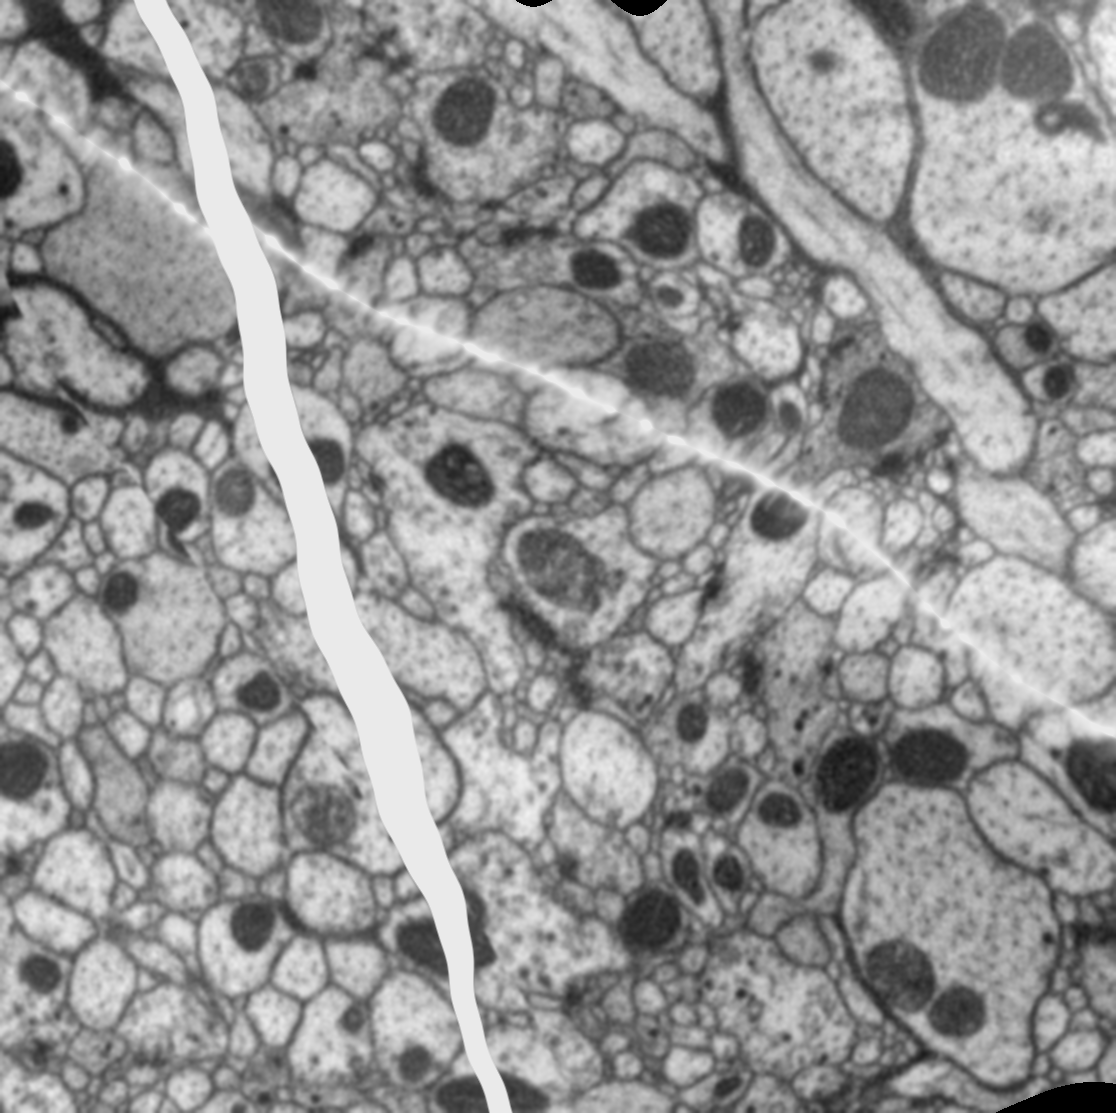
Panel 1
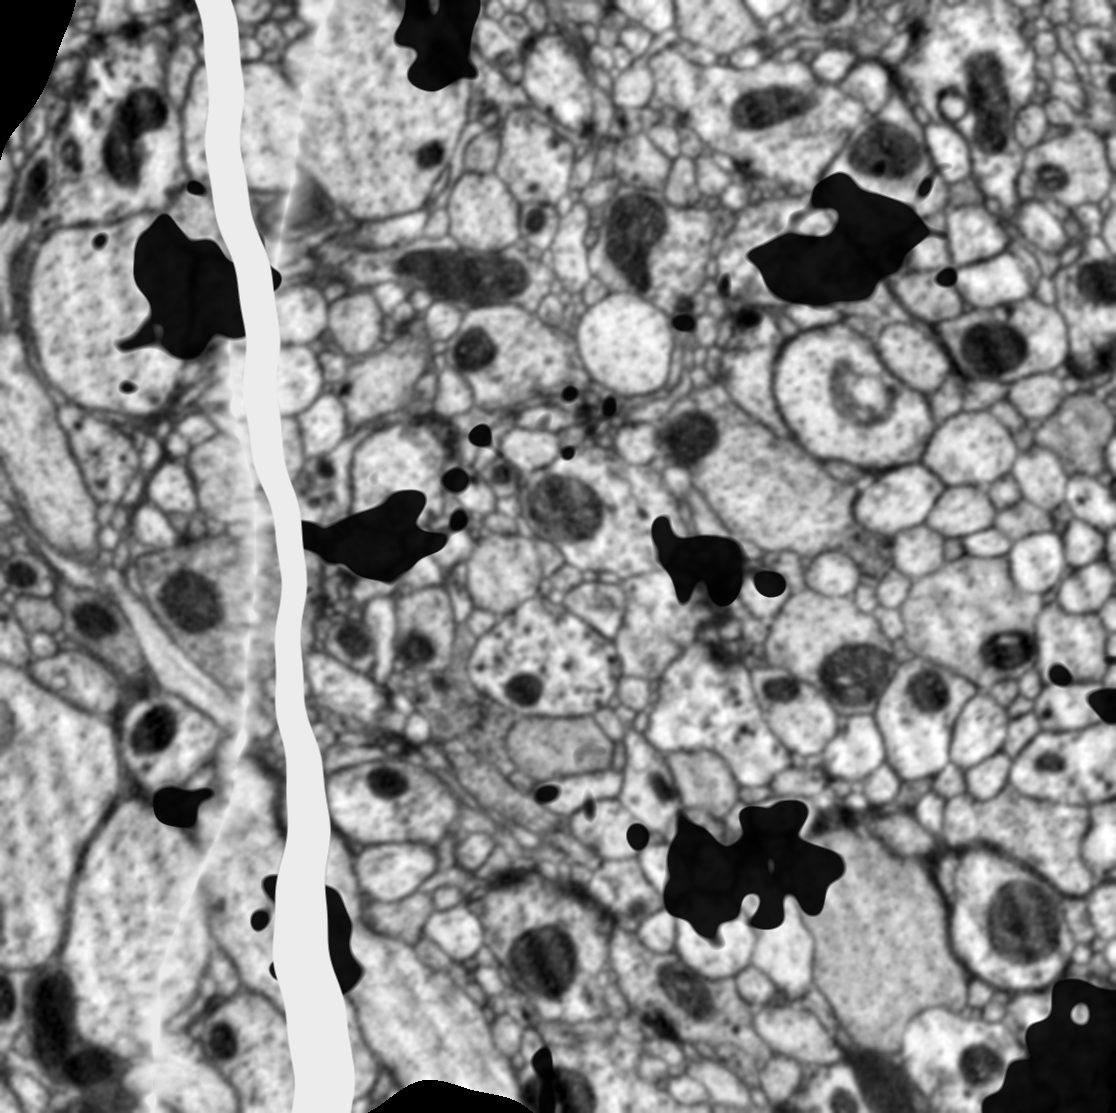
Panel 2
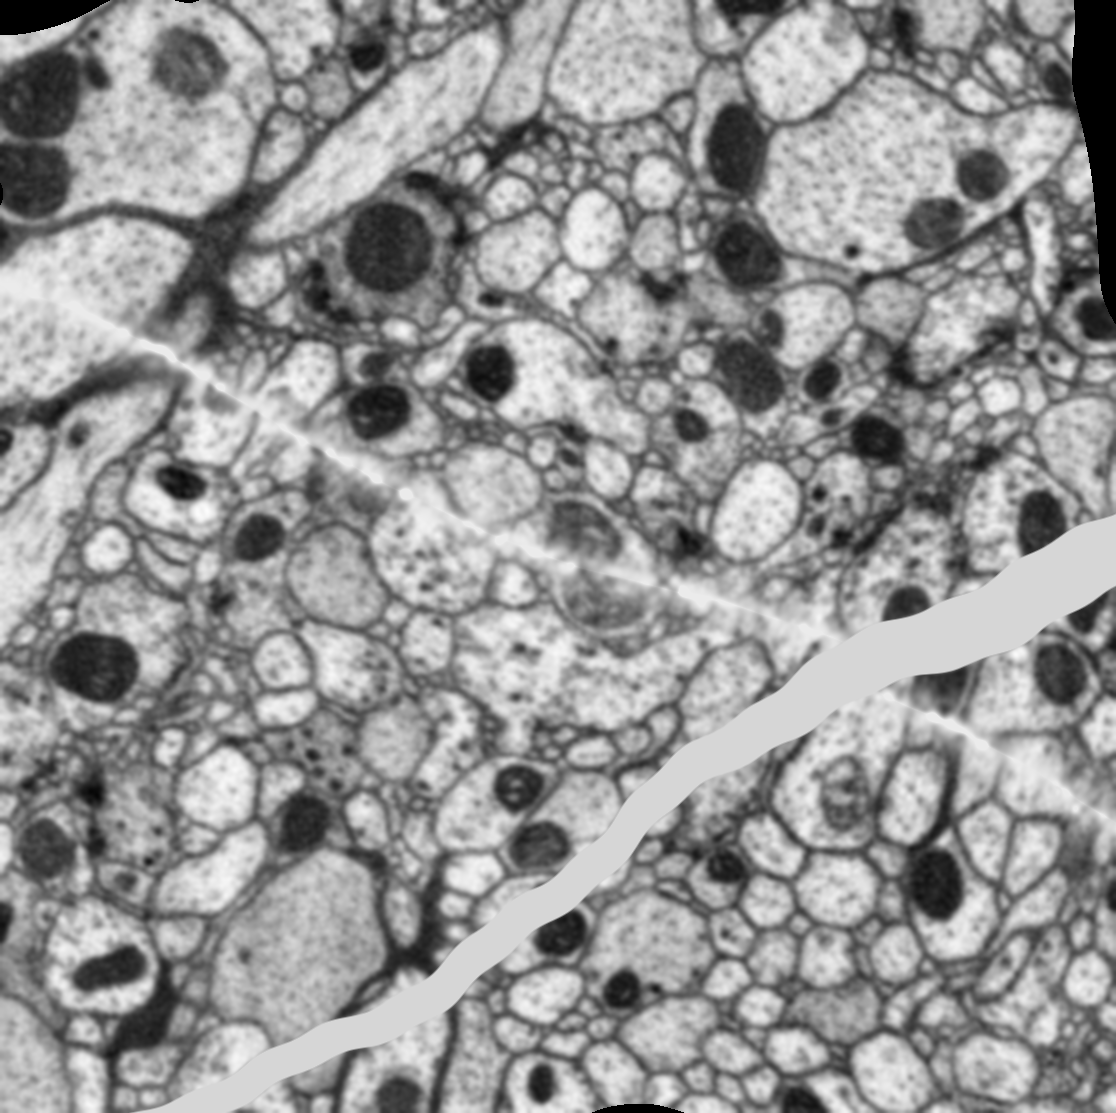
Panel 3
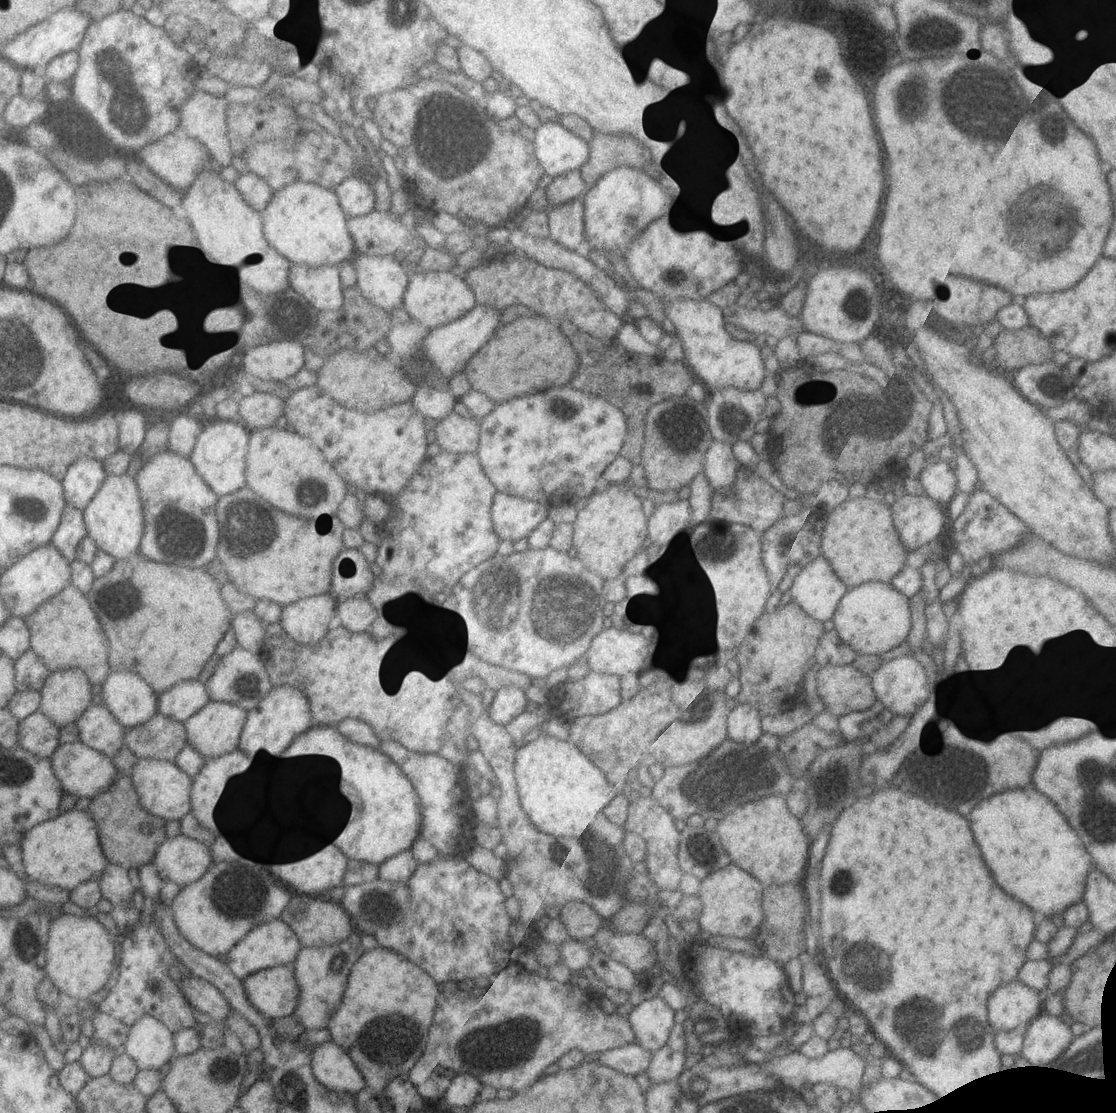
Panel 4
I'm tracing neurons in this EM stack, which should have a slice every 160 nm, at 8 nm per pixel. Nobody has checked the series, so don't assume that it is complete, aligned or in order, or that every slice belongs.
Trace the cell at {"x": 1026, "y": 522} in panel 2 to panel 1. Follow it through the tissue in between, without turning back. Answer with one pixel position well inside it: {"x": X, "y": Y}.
{"x": 169, "y": 758}

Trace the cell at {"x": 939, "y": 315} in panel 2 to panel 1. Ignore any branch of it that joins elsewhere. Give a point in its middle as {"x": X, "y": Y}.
{"x": 357, "y": 967}

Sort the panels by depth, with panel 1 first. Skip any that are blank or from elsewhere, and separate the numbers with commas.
1, 3, 4, 2

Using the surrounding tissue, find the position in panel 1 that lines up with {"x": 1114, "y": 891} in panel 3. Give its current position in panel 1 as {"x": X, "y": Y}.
{"x": 247, "y": 1101}

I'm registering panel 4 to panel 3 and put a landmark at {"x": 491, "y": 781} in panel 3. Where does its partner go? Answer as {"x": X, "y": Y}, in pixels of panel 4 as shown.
{"x": 318, "y": 478}

